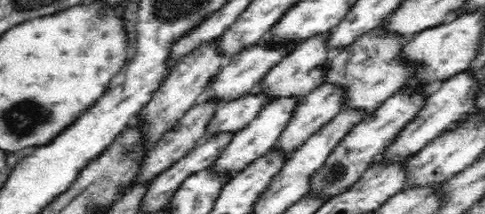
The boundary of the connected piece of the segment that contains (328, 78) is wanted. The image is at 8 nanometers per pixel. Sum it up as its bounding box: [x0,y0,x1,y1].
[321,31,415,114]

